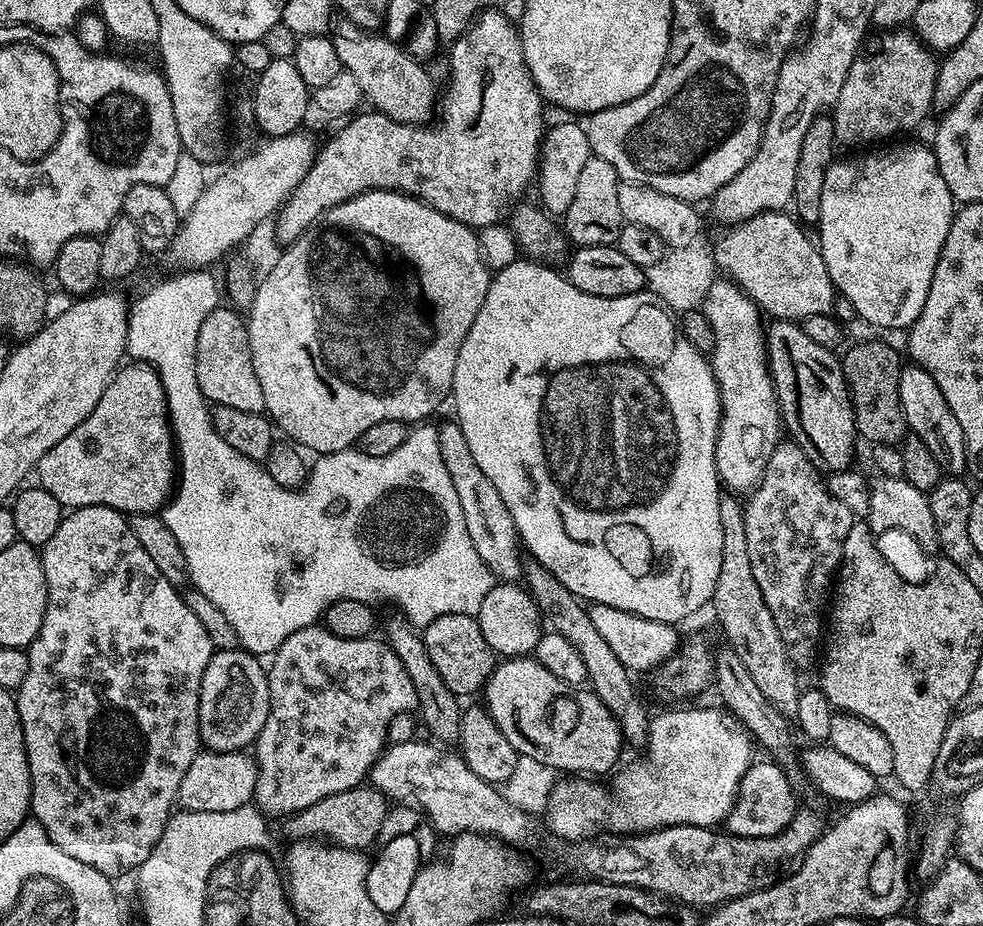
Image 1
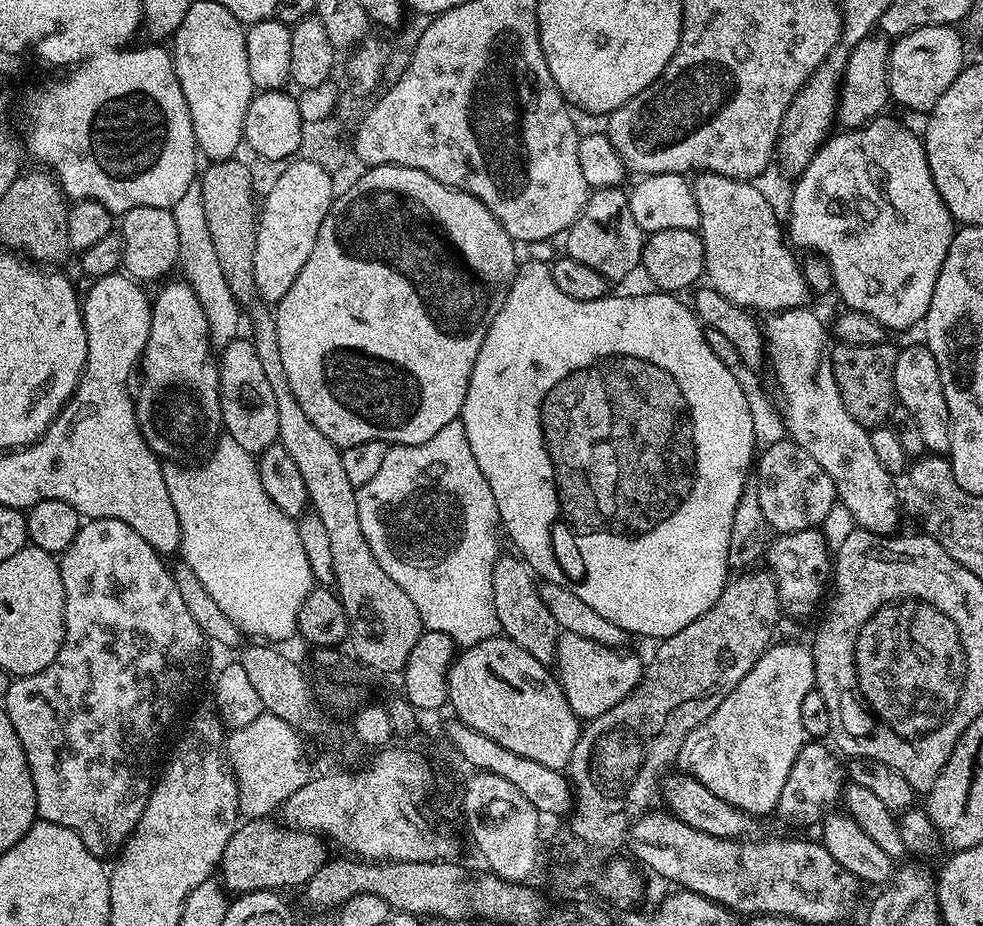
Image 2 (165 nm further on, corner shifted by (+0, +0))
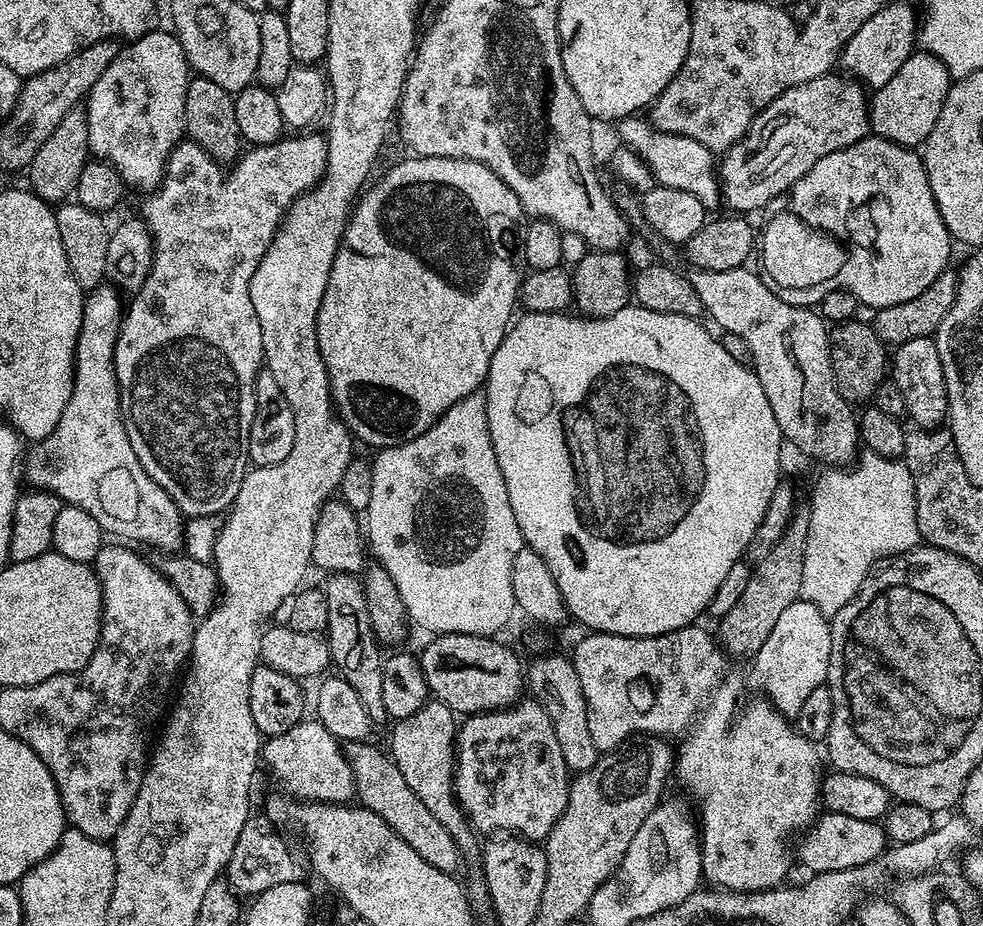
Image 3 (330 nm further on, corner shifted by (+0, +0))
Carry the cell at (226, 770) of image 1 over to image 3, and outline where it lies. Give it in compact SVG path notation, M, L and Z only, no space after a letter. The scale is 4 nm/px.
M315 718L299 720L290 730L286 730L286 734L267 737L262 744L262 764L272 771L273 778L284 787L281 789L287 795L304 802L348 804L356 795L354 774L341 741L335 740L330 730L326 730L326 726L322 726Z

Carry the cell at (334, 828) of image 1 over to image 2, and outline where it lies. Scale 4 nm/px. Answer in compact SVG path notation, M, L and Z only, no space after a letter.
M272 818L245 819L230 842L226 842L218 872L224 875L223 883L229 889L232 887L233 893L299 889L329 860L330 852L324 849L325 841L321 837L312 832L299 832L297 828L287 827L280 822L275 824L274 821Z

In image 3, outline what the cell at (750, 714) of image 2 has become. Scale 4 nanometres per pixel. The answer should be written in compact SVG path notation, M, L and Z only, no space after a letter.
M803 598L786 606L780 615L770 638L762 642L762 650L754 657L756 663L756 684L761 688L769 704L777 712L789 718L800 715L802 702L828 678L828 659L832 649L832 625L829 617L823 616L814 606Z

